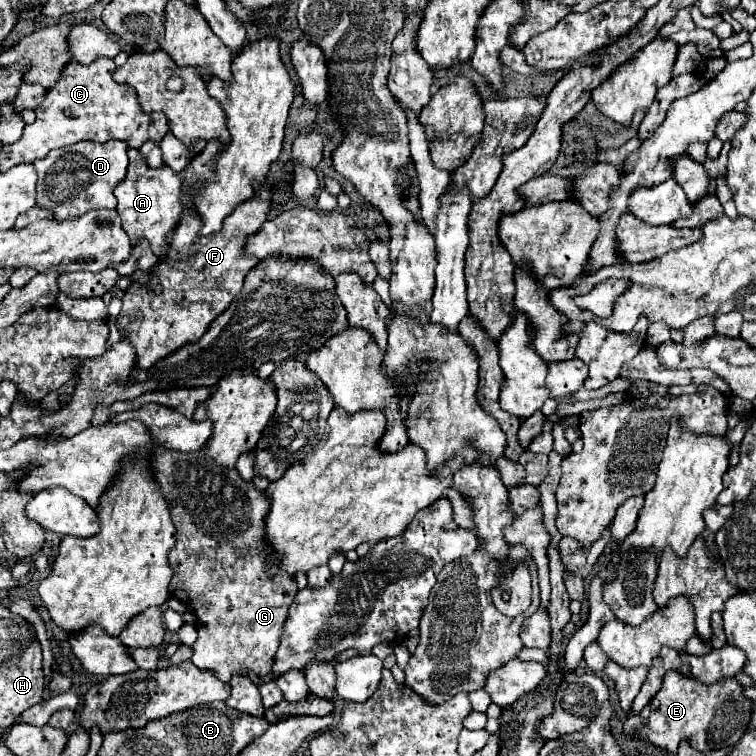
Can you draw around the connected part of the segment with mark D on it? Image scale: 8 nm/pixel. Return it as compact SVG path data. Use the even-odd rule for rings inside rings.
M121 140L105 144L79 142L75 148L51 150L45 158L33 162L37 170L37 206L53 212L55 220L79 218L95 208L115 208L115 186L127 172L127 146Z

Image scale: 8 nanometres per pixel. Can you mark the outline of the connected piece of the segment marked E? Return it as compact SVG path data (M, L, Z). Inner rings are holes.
M675 670L667 672L663 688L641 710L641 714L629 714L623 722L623 734L641 738L669 754L677 754L681 740L689 740L689 744L699 752L735 746L751 720L751 702L743 698L741 690L743 688L735 678L725 678L713 686L705 686L693 678L683 678Z

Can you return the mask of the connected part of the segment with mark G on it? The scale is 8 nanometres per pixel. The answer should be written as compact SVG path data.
M157 444L153 450L153 468L161 492L169 500L173 510L173 524L177 528L179 542L169 552L169 564L173 568L173 578L169 594L183 604L187 604L197 616L199 638L193 644L191 662L199 668L213 670L223 682L229 682L233 674L255 672L267 676L273 666L273 658L279 646L281 630L285 628L285 618L289 606L297 594L297 584L285 574L277 578L267 578L265 574L265 532L263 520L269 510L269 498L265 492L253 488L253 482L245 482L235 468L223 468L197 452L175 452Z

